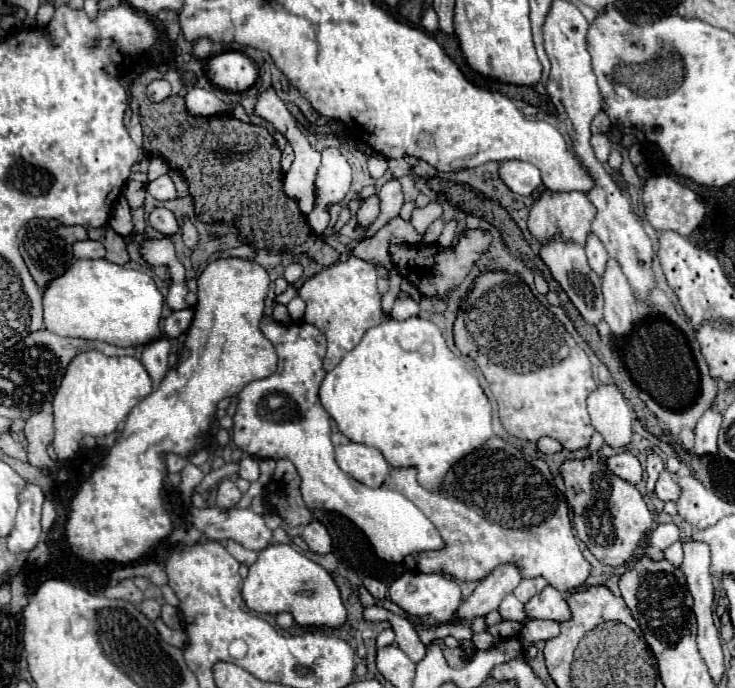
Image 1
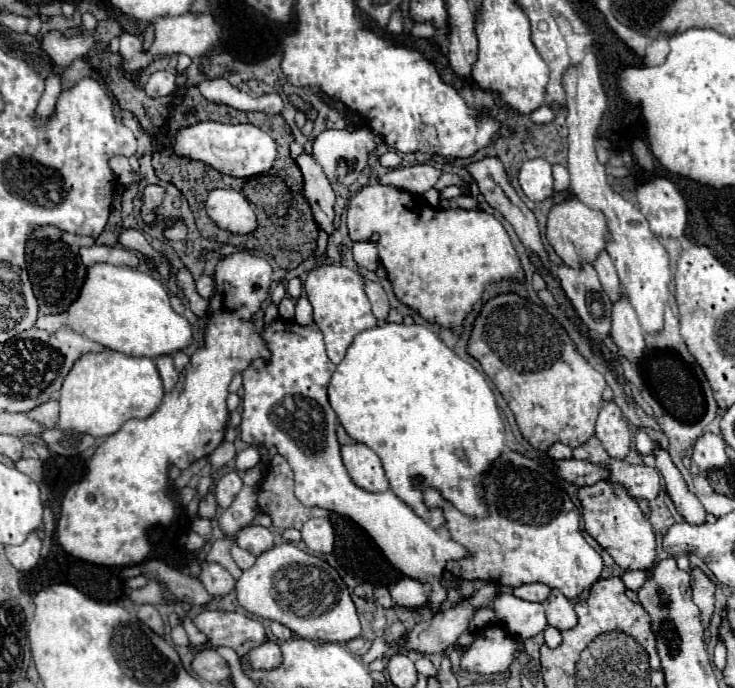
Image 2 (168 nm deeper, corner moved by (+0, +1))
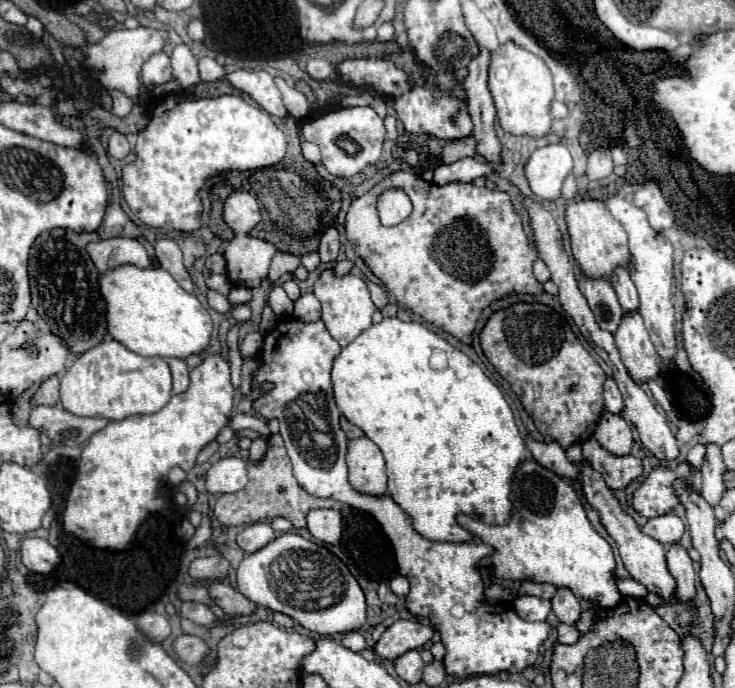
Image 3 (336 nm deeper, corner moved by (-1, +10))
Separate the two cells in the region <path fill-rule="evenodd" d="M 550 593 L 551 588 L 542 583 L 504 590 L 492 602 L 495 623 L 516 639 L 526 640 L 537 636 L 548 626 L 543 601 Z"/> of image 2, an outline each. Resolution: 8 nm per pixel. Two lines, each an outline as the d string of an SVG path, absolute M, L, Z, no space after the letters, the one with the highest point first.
M530 583L510 589L510 592L519 599L524 599L524 601L543 603L550 595L551 588L542 583Z
M504 590L492 602L495 623L516 639L530 639L548 626L543 603L524 601Z

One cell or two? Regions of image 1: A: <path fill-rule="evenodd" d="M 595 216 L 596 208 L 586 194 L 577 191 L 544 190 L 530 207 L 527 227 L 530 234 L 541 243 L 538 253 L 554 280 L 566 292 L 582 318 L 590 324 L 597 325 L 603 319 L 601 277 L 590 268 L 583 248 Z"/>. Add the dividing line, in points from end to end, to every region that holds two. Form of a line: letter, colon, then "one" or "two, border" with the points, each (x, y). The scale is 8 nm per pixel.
A: two, border (541, 243), (548, 237), (559, 233), (565, 239), (571, 239), (583, 246)

